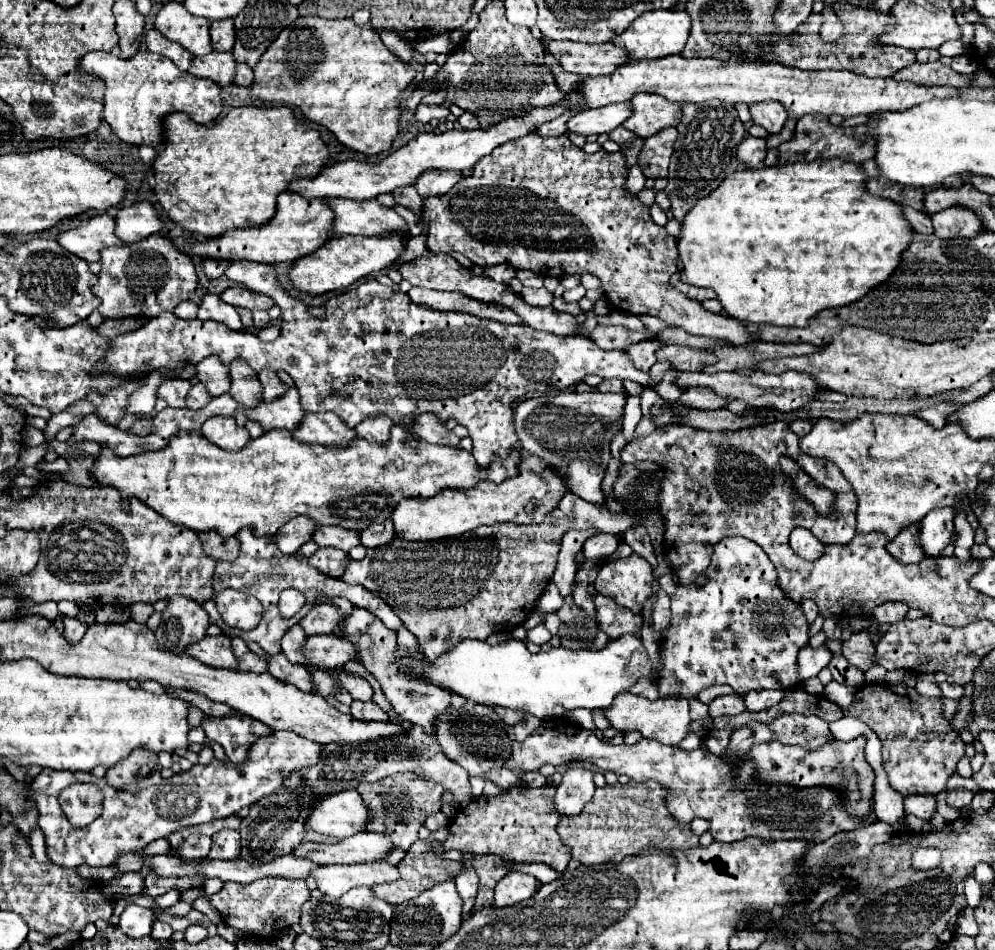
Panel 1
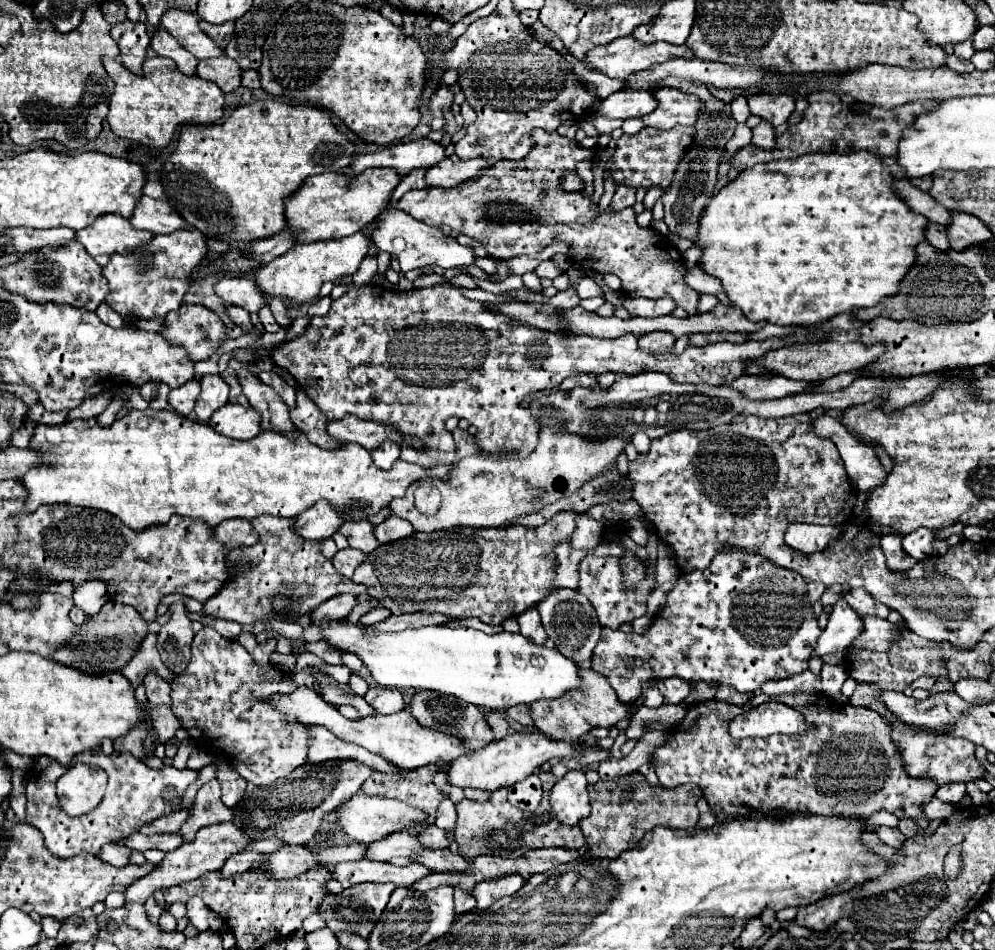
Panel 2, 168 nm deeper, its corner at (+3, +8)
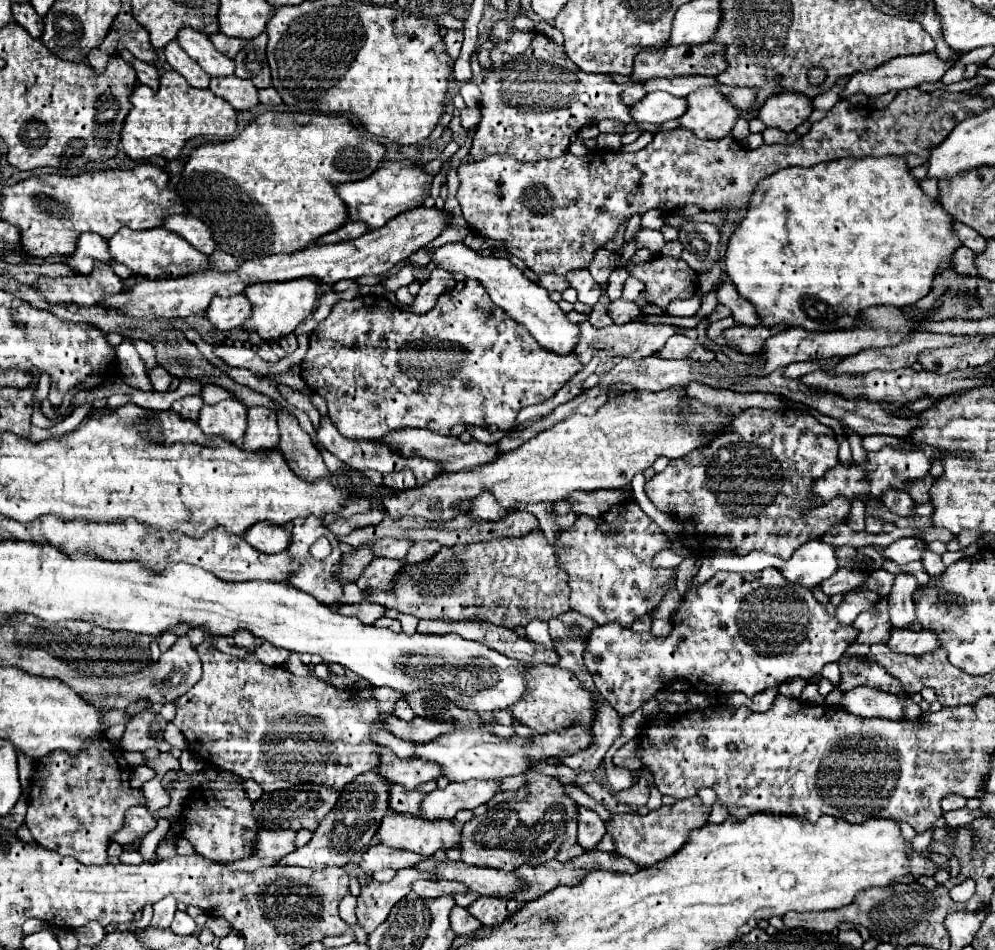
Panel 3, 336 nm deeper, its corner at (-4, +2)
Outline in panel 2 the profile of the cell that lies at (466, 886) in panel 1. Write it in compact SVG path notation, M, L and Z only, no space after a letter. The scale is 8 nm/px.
M456 886L454 888L454 908L456 908L458 914L464 914L468 910L474 910L476 908L476 898L470 892L464 892L464 890L460 890Z

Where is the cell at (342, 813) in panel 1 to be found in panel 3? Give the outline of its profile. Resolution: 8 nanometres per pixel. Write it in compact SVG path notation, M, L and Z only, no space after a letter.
M389 814L383 818L383 826L379 828L377 838L387 846L399 846L407 848L411 852L433 856L437 850L449 850L459 846L461 848L461 828L455 828L453 822L423 822L423 818L407 818L407 814Z

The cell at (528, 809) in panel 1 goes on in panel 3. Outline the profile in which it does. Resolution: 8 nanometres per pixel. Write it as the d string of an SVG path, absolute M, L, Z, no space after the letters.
M527 772L527 800L501 802L485 816L473 818L463 826L461 860L469 866L515 870L519 866L539 866L547 860L567 862L585 850L577 846L577 802L551 776Z

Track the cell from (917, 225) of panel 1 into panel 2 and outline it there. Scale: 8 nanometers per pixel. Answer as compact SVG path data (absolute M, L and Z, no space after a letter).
M930 222L928 228L926 228L926 240L938 248L938 250L950 250L948 246L948 238L944 236L944 226L936 224L936 222Z

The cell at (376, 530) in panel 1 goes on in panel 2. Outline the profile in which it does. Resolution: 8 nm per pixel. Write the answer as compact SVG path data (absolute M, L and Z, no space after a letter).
M388 516L382 524L374 526L374 536L380 542L394 542L400 540L404 536L410 536L414 532L412 524L408 524L408 520L402 520L398 516Z

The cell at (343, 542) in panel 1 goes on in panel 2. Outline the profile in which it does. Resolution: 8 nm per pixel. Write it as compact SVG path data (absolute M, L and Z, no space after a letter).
M360 520L360 522L344 522L338 528L338 532L346 536L346 540L352 548L358 548L368 554L380 546L380 542L372 536L372 528L374 526L368 520Z

